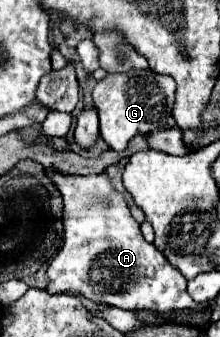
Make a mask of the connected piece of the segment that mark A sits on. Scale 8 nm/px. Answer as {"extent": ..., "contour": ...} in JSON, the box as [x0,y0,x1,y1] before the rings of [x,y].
{"extent":[46,169,196,311],"contour":[[[46,169],[64,197],[64,247],[50,261],[48,293],[76,291],[90,301],[118,309],[174,311],[194,309],[196,303],[186,291],[186,277],[150,243],[144,241],[138,223],[120,193],[114,191],[106,173],[64,175]]]}

